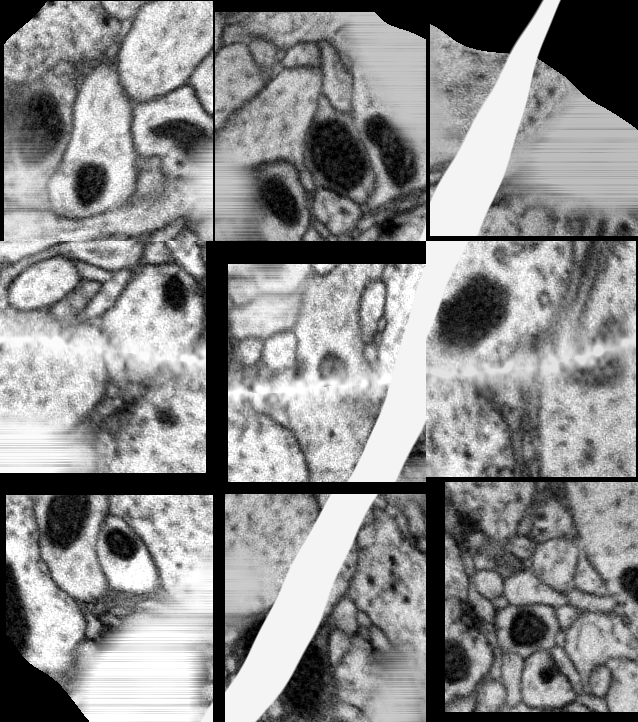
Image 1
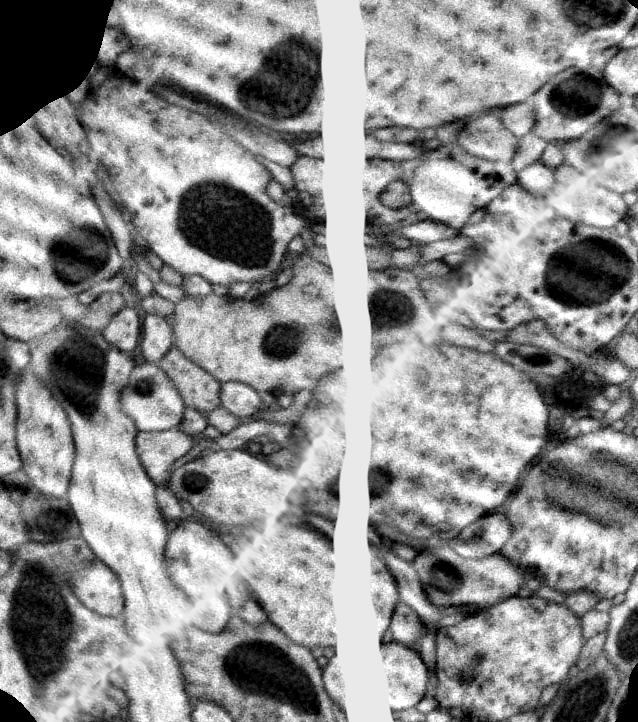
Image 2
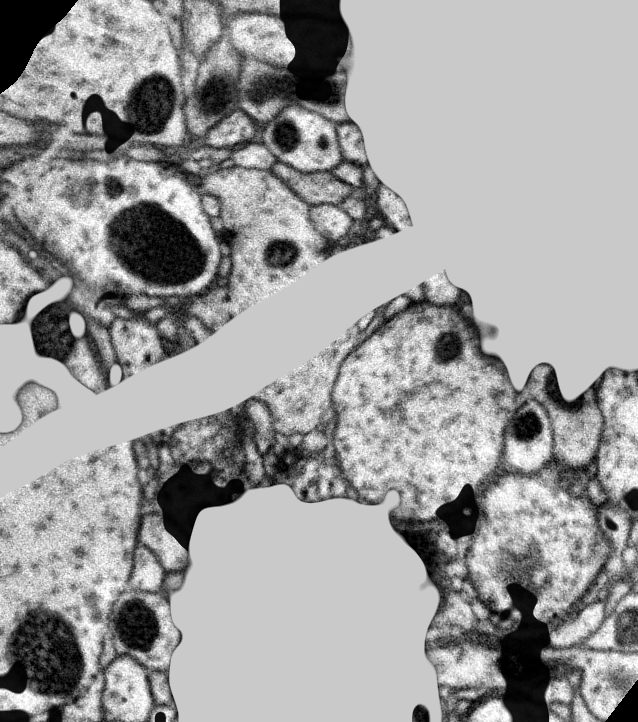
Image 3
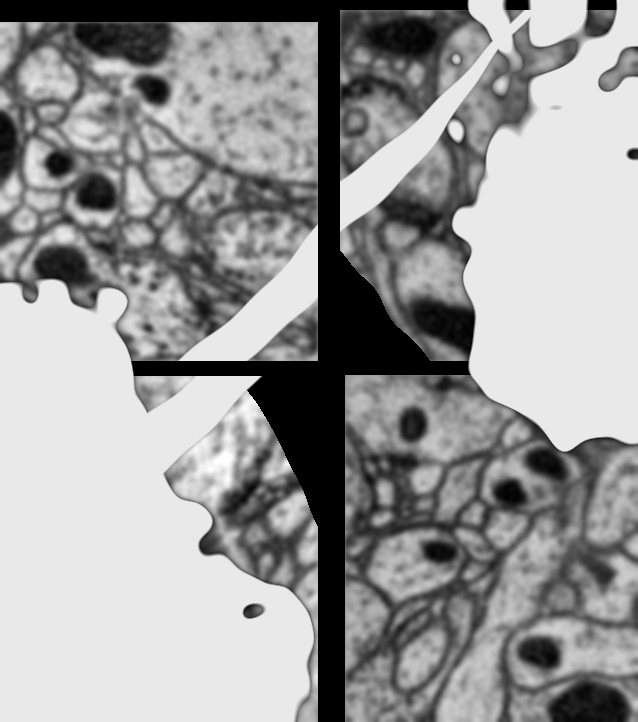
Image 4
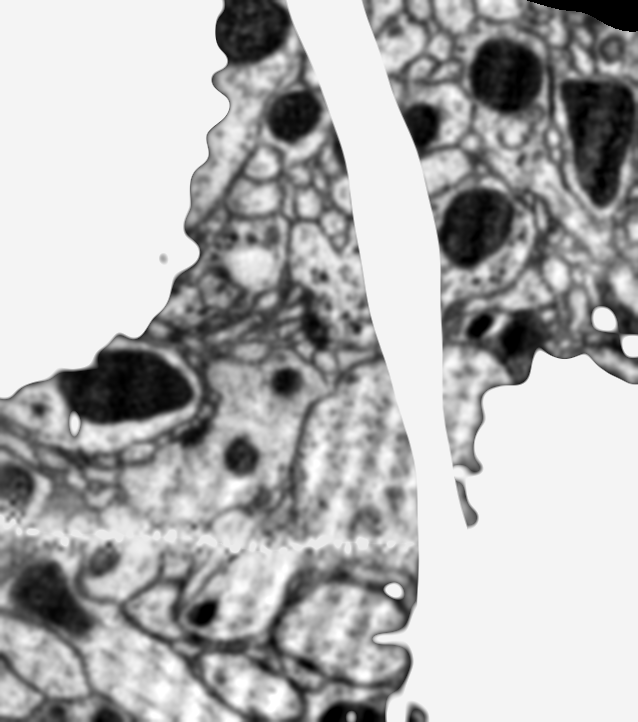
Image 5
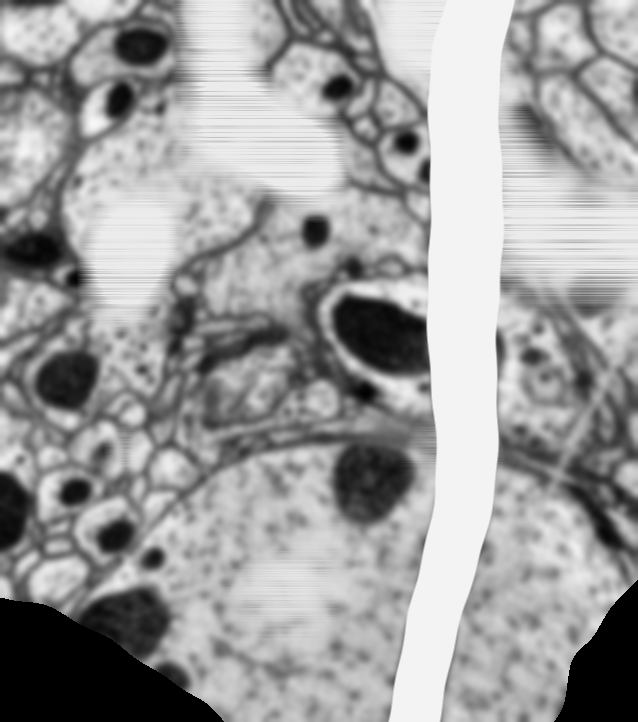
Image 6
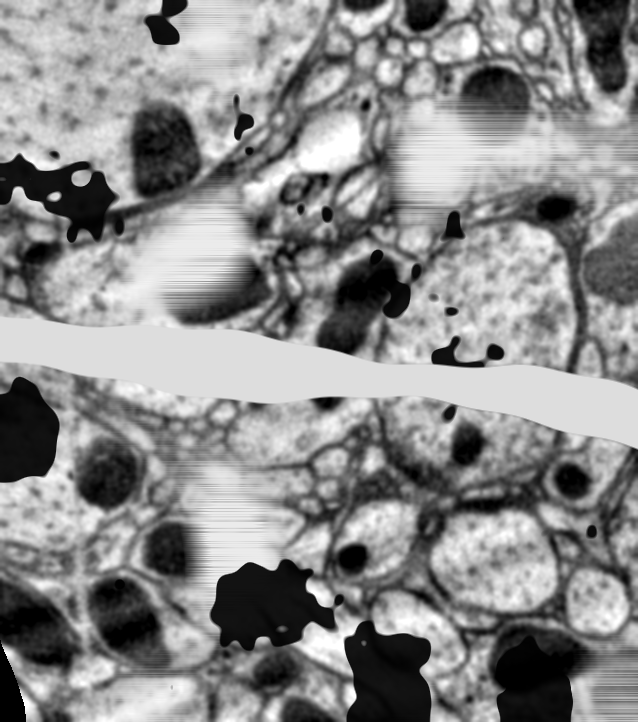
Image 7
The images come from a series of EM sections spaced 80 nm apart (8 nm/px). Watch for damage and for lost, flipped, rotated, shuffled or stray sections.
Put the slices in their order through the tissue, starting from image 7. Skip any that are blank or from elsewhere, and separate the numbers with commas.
7, 2, 5, 3, 6, 4, 1

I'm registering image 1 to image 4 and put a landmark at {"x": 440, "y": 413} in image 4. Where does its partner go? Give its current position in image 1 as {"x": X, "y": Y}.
{"x": 346, "y": 338}

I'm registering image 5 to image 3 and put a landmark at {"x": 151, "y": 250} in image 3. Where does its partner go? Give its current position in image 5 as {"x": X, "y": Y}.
{"x": 126, "y": 381}

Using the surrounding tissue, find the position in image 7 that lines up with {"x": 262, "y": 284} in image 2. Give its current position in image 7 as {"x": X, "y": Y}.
{"x": 287, "y": 309}

